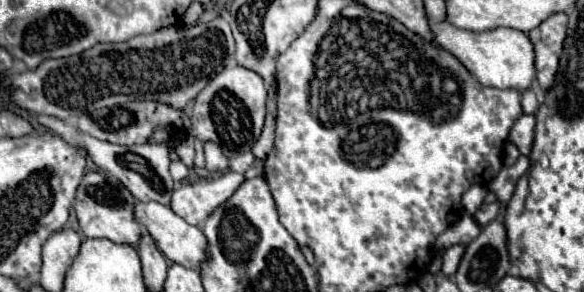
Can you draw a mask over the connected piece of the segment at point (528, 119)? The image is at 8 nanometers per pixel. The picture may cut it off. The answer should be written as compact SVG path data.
M522 114L514 124L512 124L512 130L506 138L506 142L514 144L520 154L528 156L530 150L532 150L532 142L534 142L534 116L530 114Z

